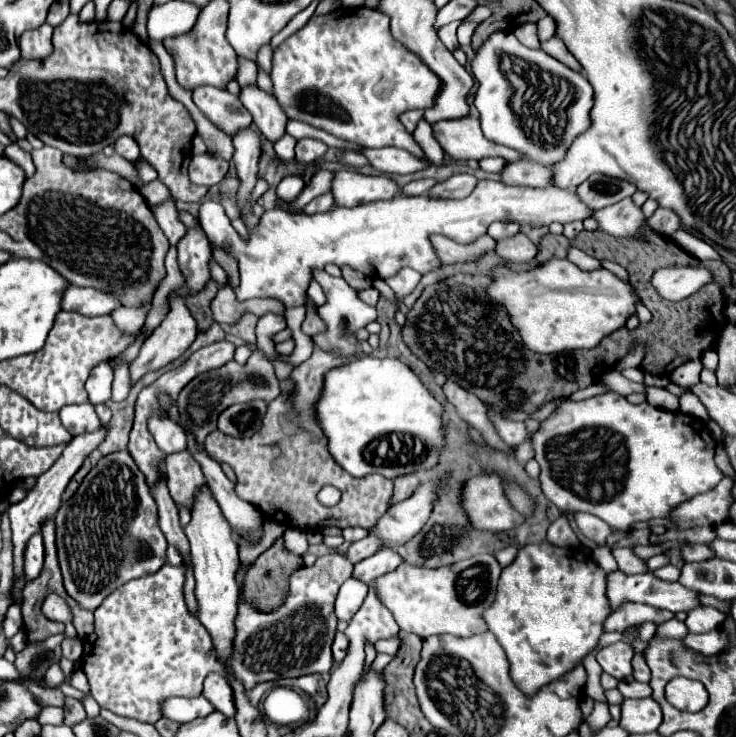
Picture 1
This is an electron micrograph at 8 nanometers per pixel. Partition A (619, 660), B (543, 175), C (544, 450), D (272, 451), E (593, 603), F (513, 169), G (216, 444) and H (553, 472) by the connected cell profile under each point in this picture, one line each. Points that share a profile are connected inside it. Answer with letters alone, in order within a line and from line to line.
A
B F
C H
D G
E

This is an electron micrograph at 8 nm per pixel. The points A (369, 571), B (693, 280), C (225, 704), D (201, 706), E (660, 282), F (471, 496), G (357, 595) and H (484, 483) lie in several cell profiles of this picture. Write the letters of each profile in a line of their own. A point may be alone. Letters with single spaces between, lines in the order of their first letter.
A
B E
C
D
F H
G

